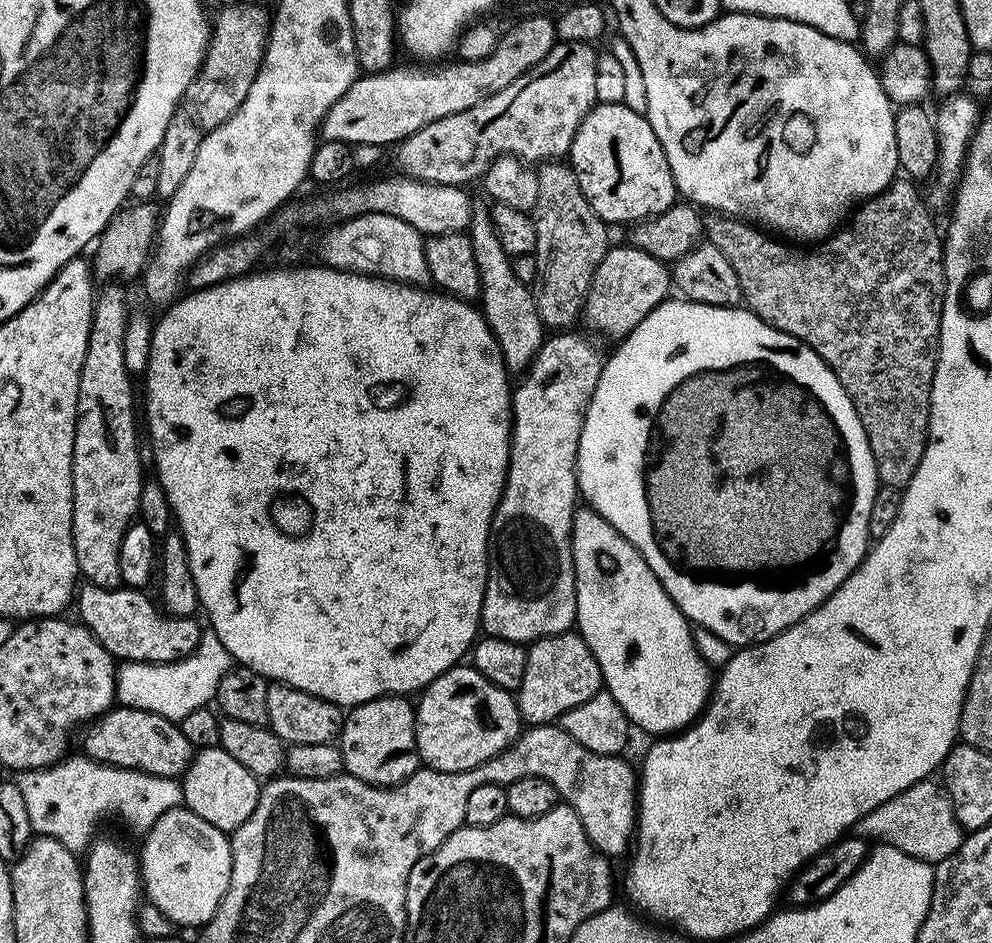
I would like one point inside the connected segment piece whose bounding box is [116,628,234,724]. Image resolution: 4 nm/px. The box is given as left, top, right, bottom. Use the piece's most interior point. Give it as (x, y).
(174, 690)

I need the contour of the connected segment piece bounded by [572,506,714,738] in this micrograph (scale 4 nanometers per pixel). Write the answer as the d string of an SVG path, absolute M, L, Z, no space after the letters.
M580 506L576 509L572 519L572 557L574 558L574 574L576 575L575 627L579 631L580 637L586 642L586 646L590 646L590 654L594 654L594 658L598 662L603 687L612 695L614 702L618 702L618 706L622 706L629 721L635 727L637 724L642 731L653 732L653 737L656 738L664 738L669 734L683 732L689 724L699 720L700 713L708 707L714 687L714 672L708 669L707 662L700 657L700 652L696 649L696 640L692 637L693 629L690 627L689 620L682 614L682 610L678 610L675 602L668 597L662 582L654 574L654 570L650 570L650 566L646 566L646 558L642 558L642 554L638 554L635 546L626 538L622 538L622 534L618 534L614 530L614 526L610 526L610 522L606 522L606 518L602 518L602 514L598 514L593 508Z

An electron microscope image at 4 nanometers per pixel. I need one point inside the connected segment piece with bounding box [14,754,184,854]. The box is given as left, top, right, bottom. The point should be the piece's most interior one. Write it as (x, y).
(74, 795)

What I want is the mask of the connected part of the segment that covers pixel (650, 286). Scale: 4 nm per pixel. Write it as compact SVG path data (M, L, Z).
M626 242L617 248L616 245L609 247L590 284L582 313L583 323L588 323L594 331L604 336L629 336L638 322L646 318L646 314L669 299L673 288L672 274L665 261L646 254L646 250L633 248Z

